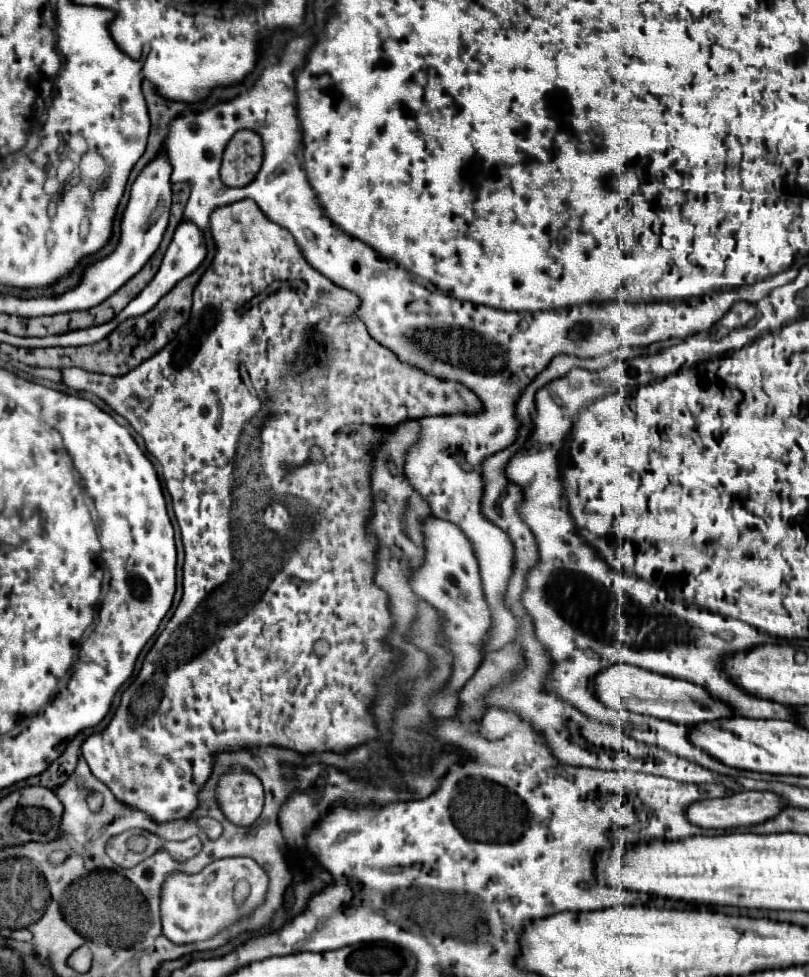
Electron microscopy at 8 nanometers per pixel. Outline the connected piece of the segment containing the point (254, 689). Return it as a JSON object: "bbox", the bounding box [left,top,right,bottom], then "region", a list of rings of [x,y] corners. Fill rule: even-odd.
{"bbox":[62,199,480,821],"region":[[[242,199],[232,205],[216,207],[210,215],[210,233],[216,243],[214,263],[204,271],[198,285],[194,287],[194,303],[190,311],[188,323],[176,333],[174,341],[168,343],[154,357],[146,359],[142,365],[132,369],[122,377],[90,373],[84,369],[62,369],[62,379],[70,389],[88,391],[106,401],[118,415],[122,415],[136,433],[142,435],[146,449],[156,457],[166,489],[172,497],[172,507],[176,521],[182,531],[184,543],[184,595],[180,605],[176,607],[172,619],[166,629],[158,635],[156,643],[148,651],[142,669],[134,683],[122,693],[122,701],[108,723],[108,727],[100,733],[92,733],[82,743],[82,757],[86,759],[94,777],[98,777],[112,793],[138,809],[144,809],[154,821],[168,821],[178,817],[190,817],[196,809],[198,799],[196,791],[208,779],[212,769],[212,753],[220,749],[238,749],[238,747],[258,747],[258,745],[276,745],[288,747],[300,753],[310,751],[346,751],[354,745],[360,745],[372,737],[376,737],[374,721],[368,715],[368,705],[376,693],[376,681],[390,669],[390,661],[394,653],[382,643],[392,627],[392,619],[388,613],[388,597],[374,585],[374,547],[378,539],[366,533],[366,519],[370,511],[370,487],[368,487],[368,469],[370,469],[370,449],[380,439],[378,435],[364,435],[364,431],[372,433],[378,427],[392,427],[406,419],[420,419],[428,415],[442,413],[474,413],[480,409],[480,401],[476,395],[460,383],[440,381],[436,377],[426,375],[424,371],[412,369],[398,361],[398,357],[378,345],[366,331],[364,323],[358,321],[354,309],[358,307],[358,297],[342,287],[336,287],[330,279],[316,273],[306,259],[302,257],[294,237],[270,221],[260,207],[252,199]],[[274,283],[276,289],[264,293],[264,299],[258,303],[260,293]],[[318,445],[324,449],[324,465],[308,465],[310,447]],[[242,467],[242,491],[238,489],[234,471]]]}

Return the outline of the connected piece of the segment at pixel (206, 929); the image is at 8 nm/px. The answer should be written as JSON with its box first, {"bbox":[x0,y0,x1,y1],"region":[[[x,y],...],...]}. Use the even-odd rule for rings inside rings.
{"bbox":[160,857,268,943],"region":[[[226,857],[202,869],[202,875],[188,875],[182,871],[170,873],[162,883],[160,919],[162,931],[172,943],[192,943],[210,939],[222,927],[229,927],[240,918],[248,917],[264,901],[268,889],[268,875],[254,859],[248,857]],[[246,879],[250,883],[250,893],[244,903],[234,901],[236,881]],[[200,909],[200,911],[198,911]]]}

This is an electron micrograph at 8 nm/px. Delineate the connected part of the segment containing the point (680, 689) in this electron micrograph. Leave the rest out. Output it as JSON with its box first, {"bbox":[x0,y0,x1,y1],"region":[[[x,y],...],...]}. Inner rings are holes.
{"bbox":[590,663,732,725],"region":[[[626,663],[606,667],[602,673],[594,675],[590,679],[590,689],[594,697],[598,697],[598,701],[602,701],[602,705],[610,709],[624,709],[630,713],[650,715],[656,719],[666,719],[682,725],[696,725],[702,721],[732,717],[730,709],[724,703],[712,699],[704,687],[682,679],[672,679],[660,673],[652,673],[642,667],[634,667]]]}

